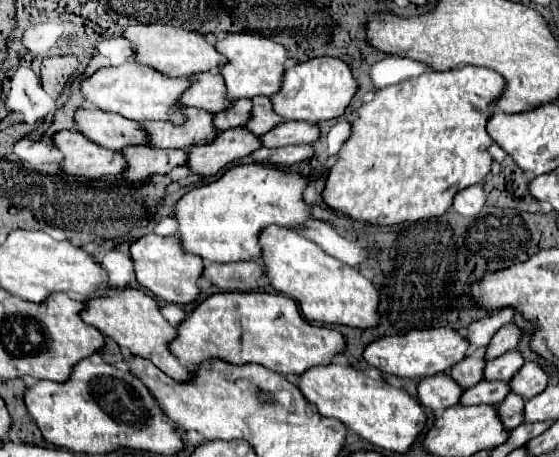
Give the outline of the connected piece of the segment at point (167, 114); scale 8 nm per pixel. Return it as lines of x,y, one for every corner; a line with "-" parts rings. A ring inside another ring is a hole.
122,64
110,68
98,68
92,76
82,76
80,92
86,98
86,104
100,108
104,112
120,114
128,120
170,120
182,124
184,116
176,112
178,96
190,86
190,78
170,78
160,72
140,66
140,64

